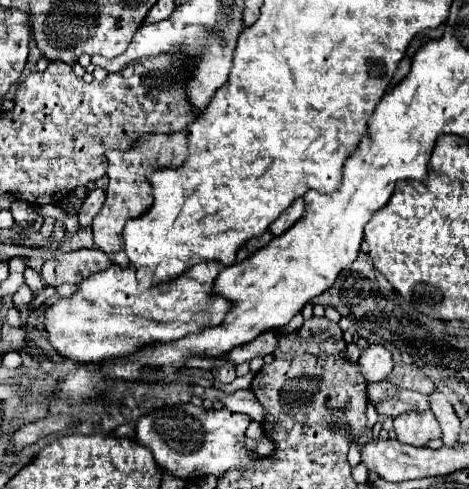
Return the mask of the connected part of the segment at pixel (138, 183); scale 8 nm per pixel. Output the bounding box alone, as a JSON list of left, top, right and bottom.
[93,131,187,265]

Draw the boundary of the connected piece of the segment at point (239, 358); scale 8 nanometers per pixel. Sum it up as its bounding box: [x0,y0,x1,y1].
[227,331,279,365]

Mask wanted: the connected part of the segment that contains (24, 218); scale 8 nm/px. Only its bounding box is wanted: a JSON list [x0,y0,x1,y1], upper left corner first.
[9,201,37,227]

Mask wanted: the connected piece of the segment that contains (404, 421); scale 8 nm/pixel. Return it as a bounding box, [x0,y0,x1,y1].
[395,411,441,445]

